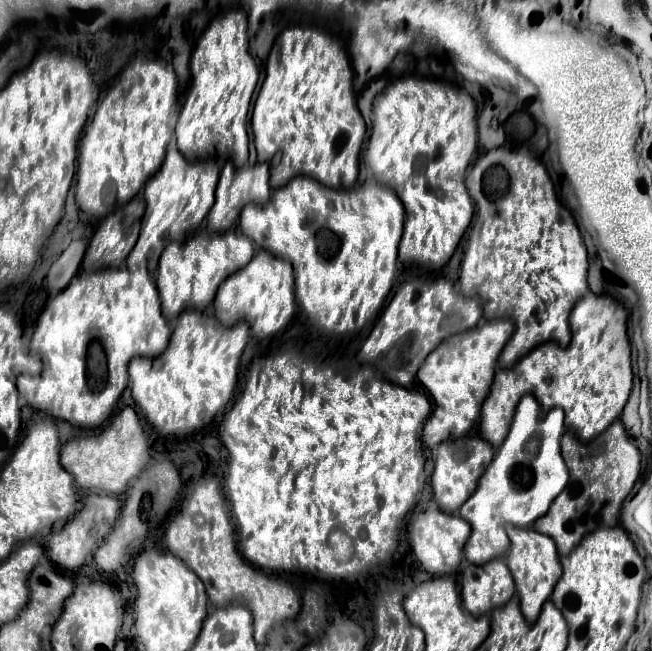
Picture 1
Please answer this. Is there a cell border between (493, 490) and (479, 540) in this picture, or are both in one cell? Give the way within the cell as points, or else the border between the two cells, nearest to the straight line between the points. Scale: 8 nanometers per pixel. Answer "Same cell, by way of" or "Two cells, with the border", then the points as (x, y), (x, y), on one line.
Same cell, by way of (484, 536)

